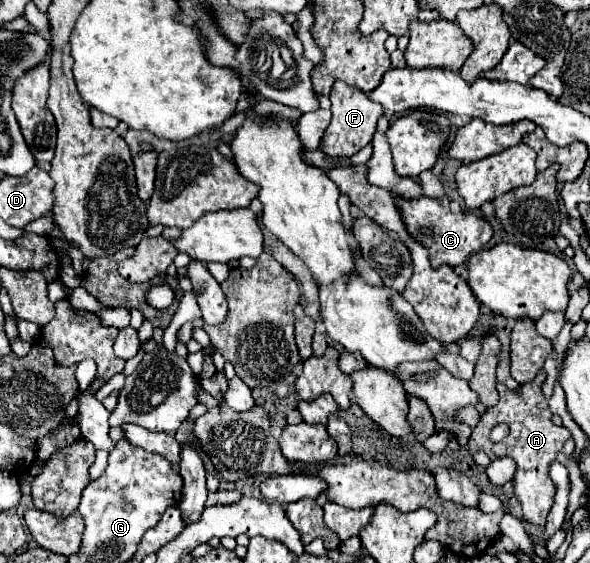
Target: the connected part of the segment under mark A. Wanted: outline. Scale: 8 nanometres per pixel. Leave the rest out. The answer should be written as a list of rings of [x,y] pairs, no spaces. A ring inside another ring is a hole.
[[[540,369],[532,381],[520,385],[518,389],[506,389],[502,383],[498,383],[500,401],[494,407],[486,407],[486,413],[480,415],[480,421],[470,437],[472,451],[480,449],[488,457],[506,455],[516,461],[518,471],[514,475],[514,487],[516,487],[516,497],[522,503],[524,519],[540,527],[544,527],[546,523],[546,517],[550,513],[550,507],[554,503],[554,493],[556,493],[556,487],[548,475],[550,463],[556,459],[562,445],[570,439],[570,431],[566,427],[558,427],[550,421],[552,413],[548,409],[546,397],[542,395],[544,381],[546,381],[546,371]],[[498,423],[506,423],[510,427],[510,435],[500,443],[492,443],[490,431]]]

